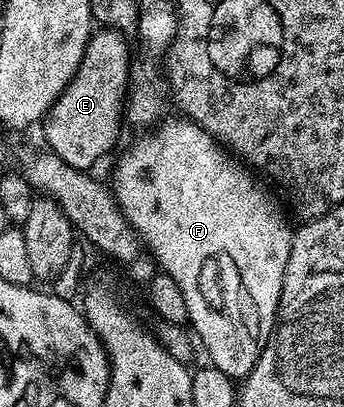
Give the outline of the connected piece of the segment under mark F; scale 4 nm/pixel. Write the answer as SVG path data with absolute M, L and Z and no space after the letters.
M186 116L178 117L171 118L168 122L166 120L160 121L150 132L144 133L147 134L144 138L137 139L120 156L119 163L115 166L113 195L115 203L121 208L129 225L139 233L139 240L143 243L146 253L155 257L155 262L159 265L156 267L162 273L173 276L173 280L177 280L177 285L181 288L185 299L187 322L201 343L202 349L203 346L207 349L207 354L211 357L208 358L210 365L216 366L221 372L225 372L225 376L229 376L233 380L242 380L251 371L253 364L257 364L265 344L271 338L271 330L275 327L275 314L279 311L285 268L289 264L293 226L287 223L287 214L279 207L278 200L258 182L260 179L240 159L232 156L224 147L220 146L215 139L209 136L209 132L205 132L205 128L201 128Z

